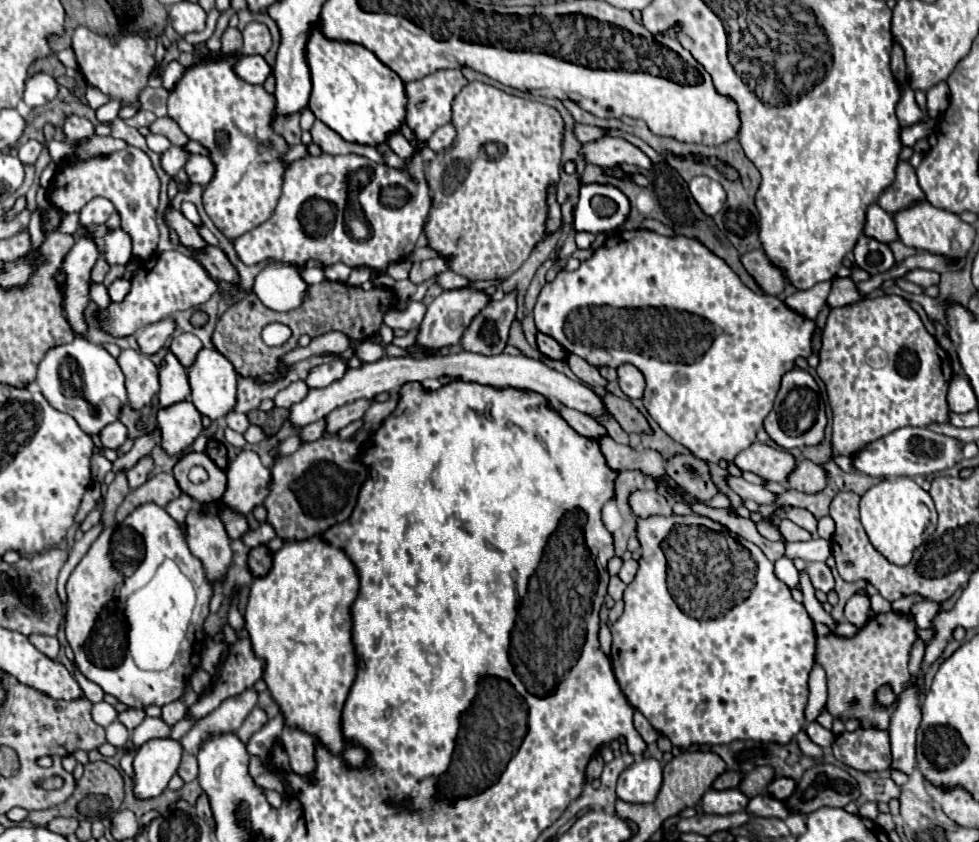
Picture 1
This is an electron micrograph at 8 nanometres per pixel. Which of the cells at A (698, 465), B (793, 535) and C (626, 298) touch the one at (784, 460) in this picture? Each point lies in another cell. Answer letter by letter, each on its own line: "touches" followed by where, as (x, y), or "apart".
A: apart
B: apart
C: touches (744, 449)

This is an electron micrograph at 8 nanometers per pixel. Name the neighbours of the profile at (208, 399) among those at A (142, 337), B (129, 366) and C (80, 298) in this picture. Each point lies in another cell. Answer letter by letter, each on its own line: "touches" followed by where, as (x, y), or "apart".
A: apart
B: apart
C: apart

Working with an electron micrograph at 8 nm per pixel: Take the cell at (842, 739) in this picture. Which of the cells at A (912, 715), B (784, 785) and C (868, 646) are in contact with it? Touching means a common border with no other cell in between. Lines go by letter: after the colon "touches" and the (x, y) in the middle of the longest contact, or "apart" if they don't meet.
A: touches (890, 747)
B: apart
C: touches (875, 727)

